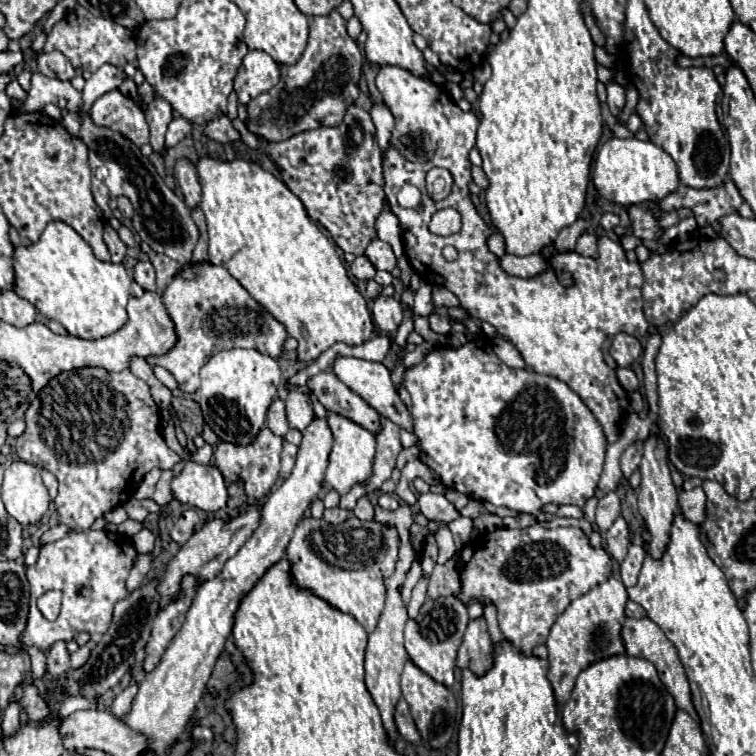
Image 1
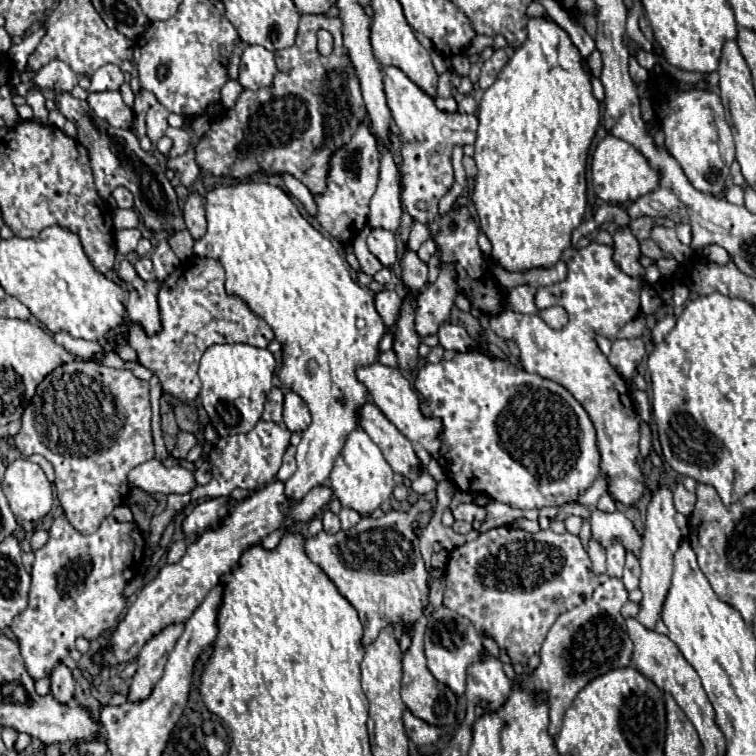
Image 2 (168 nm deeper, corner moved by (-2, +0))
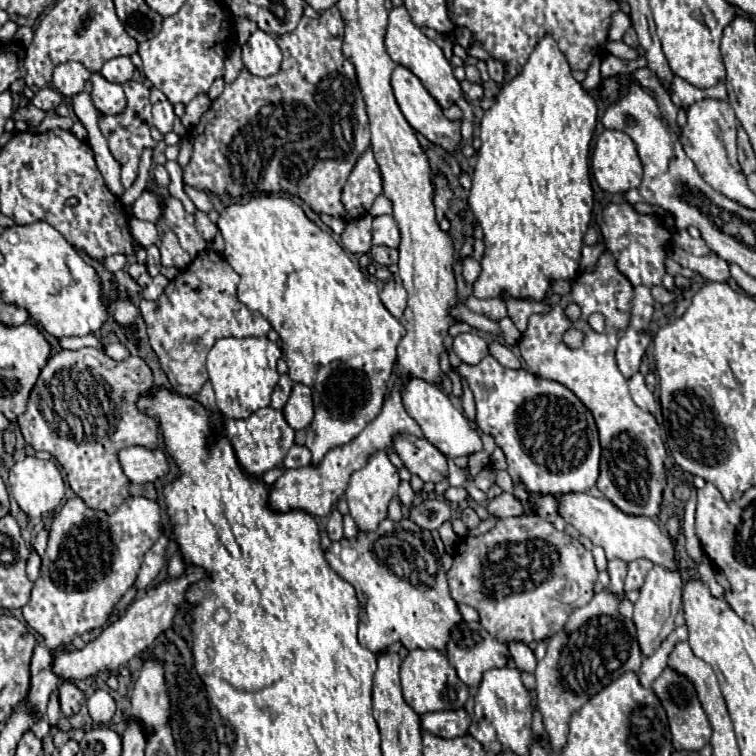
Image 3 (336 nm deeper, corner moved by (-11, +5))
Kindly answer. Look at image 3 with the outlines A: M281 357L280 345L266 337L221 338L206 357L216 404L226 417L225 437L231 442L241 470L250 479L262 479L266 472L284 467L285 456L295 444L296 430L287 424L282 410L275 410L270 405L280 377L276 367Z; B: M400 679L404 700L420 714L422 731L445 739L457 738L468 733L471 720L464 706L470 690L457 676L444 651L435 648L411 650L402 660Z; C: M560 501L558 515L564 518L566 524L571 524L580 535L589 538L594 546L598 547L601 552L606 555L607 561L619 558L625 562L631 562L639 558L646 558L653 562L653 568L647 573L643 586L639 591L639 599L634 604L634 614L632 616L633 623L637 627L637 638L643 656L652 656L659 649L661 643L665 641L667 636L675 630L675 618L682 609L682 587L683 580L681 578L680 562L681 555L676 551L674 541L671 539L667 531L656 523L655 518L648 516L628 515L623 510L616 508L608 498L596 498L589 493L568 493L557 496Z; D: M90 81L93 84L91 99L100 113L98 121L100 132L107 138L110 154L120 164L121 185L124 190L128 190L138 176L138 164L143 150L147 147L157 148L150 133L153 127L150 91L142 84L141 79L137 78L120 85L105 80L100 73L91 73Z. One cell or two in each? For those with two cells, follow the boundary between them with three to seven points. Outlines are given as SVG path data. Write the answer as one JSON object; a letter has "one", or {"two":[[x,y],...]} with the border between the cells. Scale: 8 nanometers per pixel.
{"A":{"two":[[269,405],[257,409],[243,419],[226,418]]},"B":{"two":[[463,709],[428,711],[420,715]]},"C":{"two":[[675,550],[673,553],[675,564],[672,567],[654,565]]},"D":{"two":[[122,85],[126,106],[116,115],[100,115]]}}

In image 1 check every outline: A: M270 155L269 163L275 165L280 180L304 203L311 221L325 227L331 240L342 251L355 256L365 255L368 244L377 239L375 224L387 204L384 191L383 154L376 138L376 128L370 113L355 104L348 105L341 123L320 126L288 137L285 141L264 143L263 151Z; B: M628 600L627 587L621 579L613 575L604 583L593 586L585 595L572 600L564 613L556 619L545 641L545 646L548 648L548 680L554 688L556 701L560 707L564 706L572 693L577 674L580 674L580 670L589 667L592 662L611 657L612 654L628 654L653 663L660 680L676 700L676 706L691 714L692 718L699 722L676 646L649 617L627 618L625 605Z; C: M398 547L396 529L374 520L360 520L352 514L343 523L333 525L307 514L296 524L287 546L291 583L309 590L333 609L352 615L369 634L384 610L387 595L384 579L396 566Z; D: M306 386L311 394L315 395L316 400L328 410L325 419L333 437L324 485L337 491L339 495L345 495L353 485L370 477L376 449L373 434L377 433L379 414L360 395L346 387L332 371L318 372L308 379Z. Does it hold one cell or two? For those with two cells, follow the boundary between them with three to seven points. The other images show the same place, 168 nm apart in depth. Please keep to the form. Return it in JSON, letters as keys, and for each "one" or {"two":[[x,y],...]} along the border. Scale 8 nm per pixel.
{"A":"one","B":{"two":[[626,617],[620,630],[625,653]]},"C":"one","D":{"two":[[328,412],[341,413],[373,433]]}}

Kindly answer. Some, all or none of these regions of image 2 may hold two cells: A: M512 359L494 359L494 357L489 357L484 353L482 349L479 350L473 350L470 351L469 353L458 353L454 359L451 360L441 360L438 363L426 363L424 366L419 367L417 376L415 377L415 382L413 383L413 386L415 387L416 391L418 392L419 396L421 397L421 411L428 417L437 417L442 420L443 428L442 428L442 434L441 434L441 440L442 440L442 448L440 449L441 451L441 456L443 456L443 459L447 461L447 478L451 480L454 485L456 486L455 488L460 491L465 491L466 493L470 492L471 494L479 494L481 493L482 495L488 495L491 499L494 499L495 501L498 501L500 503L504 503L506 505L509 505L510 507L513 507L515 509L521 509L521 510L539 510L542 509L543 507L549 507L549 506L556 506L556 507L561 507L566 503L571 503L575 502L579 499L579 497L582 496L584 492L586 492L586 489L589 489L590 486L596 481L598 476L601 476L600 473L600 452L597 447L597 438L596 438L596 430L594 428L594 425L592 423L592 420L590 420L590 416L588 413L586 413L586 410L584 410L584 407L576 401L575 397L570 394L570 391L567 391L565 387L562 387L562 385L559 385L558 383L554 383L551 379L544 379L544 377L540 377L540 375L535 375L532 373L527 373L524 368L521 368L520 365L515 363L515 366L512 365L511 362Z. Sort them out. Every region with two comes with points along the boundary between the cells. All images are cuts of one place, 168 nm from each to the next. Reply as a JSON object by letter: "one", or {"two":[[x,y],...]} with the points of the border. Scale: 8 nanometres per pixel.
{"A":"one"}

